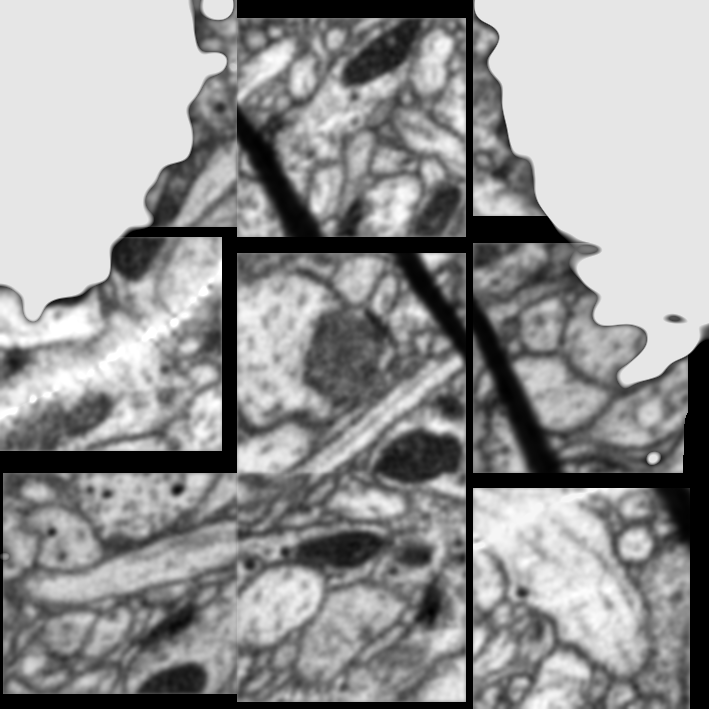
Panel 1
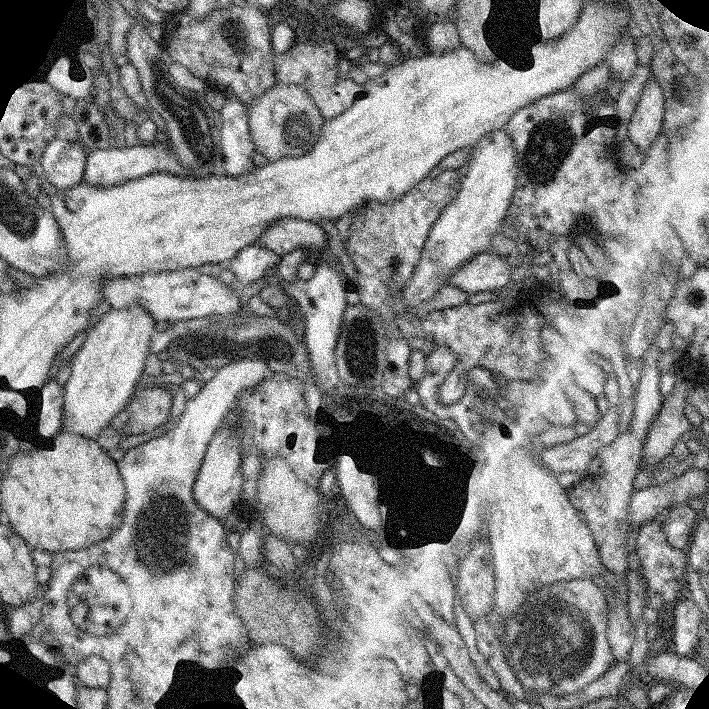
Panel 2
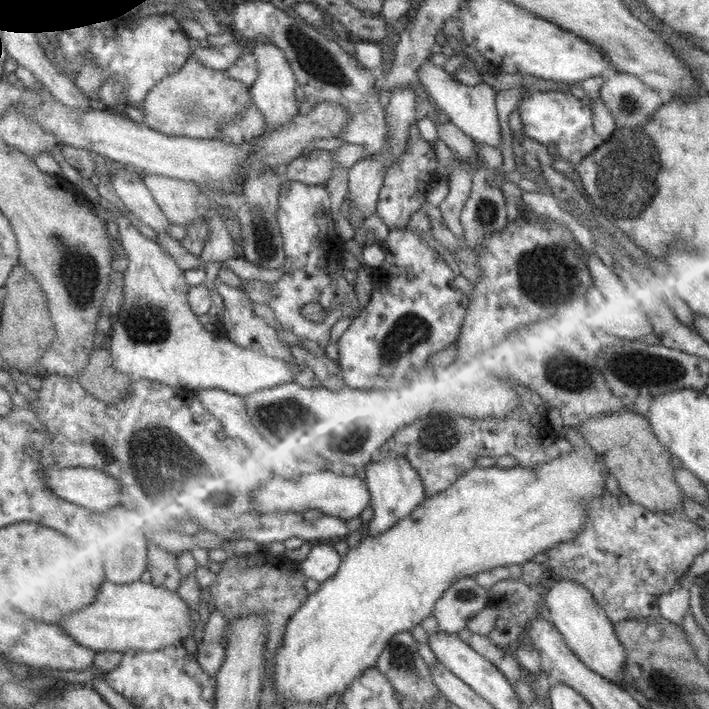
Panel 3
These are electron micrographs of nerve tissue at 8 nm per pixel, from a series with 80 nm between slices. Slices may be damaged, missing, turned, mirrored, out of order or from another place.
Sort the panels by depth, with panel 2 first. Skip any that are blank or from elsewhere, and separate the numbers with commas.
2, 3, 1

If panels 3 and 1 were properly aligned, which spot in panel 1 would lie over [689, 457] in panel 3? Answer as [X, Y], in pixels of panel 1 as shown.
[278, 635]

